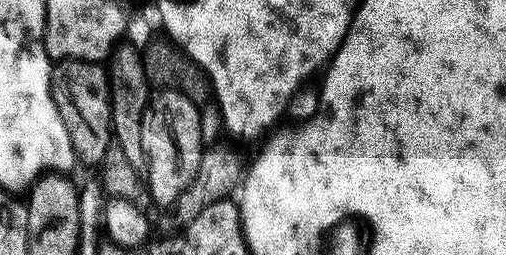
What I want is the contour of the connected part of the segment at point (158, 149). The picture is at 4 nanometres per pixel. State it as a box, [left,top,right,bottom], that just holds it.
[142,89,201,208]

